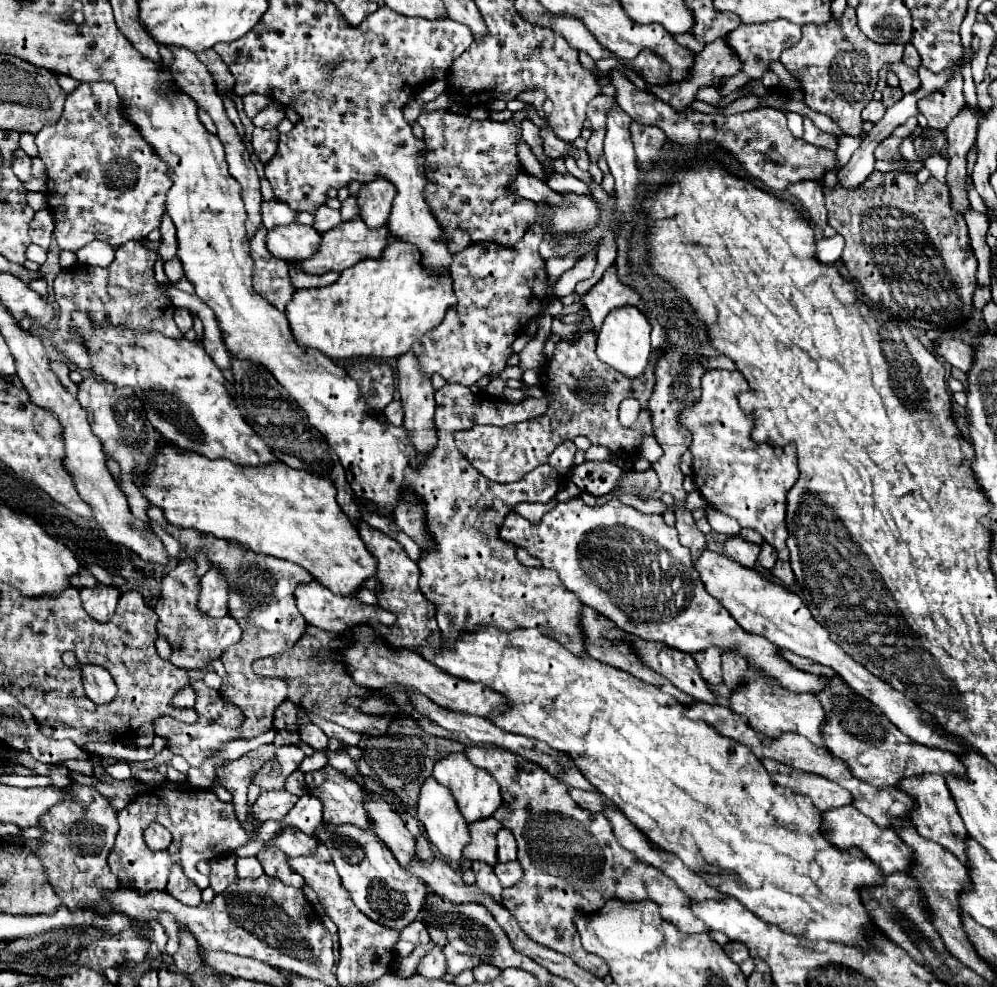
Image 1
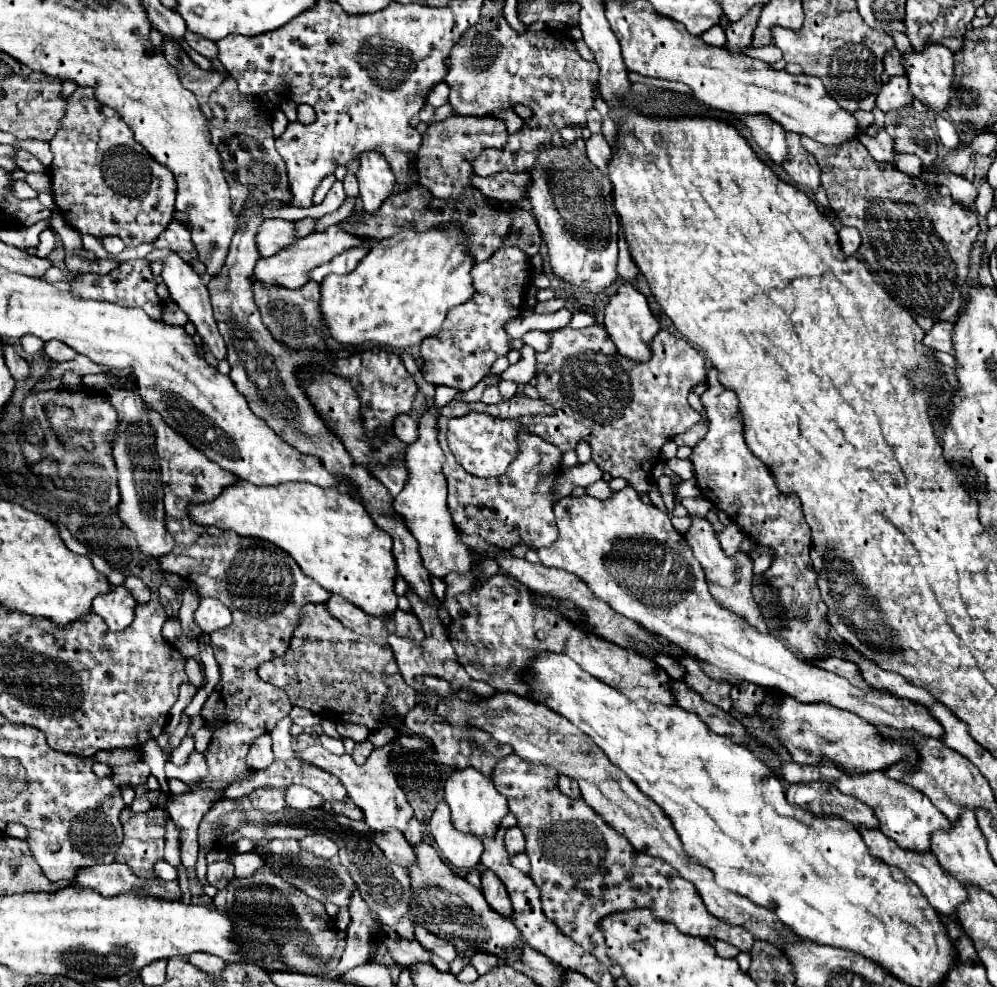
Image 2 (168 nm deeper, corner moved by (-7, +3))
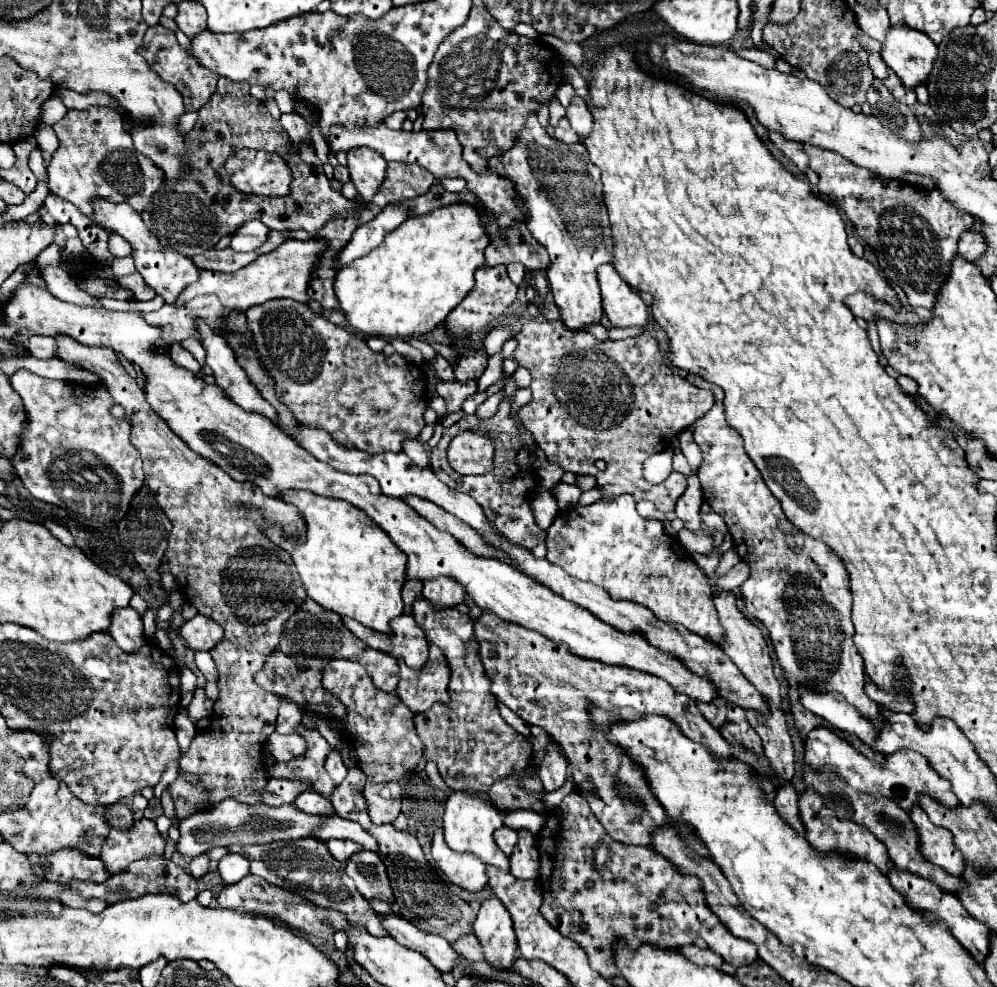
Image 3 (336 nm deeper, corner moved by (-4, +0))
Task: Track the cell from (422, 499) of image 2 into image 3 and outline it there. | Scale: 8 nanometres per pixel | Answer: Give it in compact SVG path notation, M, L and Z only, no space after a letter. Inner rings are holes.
M433 579L433 583L425 583L423 595L435 609L453 609L465 601L465 591L461 591L461 585L453 583L453 579Z

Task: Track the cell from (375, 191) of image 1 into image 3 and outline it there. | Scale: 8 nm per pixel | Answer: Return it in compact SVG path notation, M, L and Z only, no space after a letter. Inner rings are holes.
M355 147L347 151L347 167L357 193L363 199L371 199L385 179L387 161L371 147Z

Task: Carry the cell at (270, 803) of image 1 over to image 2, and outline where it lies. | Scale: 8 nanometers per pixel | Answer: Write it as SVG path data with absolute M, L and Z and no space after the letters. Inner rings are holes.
M290 786L286 788L286 806L292 810L308 810L308 808L318 808L324 800L316 792L304 786Z

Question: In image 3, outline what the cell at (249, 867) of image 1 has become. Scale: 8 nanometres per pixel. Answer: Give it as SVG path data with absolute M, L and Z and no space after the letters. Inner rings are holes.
M227 853L219 861L219 877L223 879L225 885L233 885L239 879L243 879L249 873L249 861L241 855L231 855Z

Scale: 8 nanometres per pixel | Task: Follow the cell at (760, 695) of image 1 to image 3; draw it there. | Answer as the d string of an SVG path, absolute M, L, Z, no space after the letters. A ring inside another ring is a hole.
M817 727L805 737L805 761L813 767L829 767L831 771L837 771L853 789L869 793L869 795L883 795L891 801L895 801L901 809L907 813L913 805L919 803L919 795L929 795L937 803L941 803L947 809L957 809L961 803L957 803L957 797L949 791L949 783L935 775L935 771L921 759L921 755L915 755L913 751L897 751L883 759L883 763L871 761L859 751L855 751L847 741L837 737L827 727Z

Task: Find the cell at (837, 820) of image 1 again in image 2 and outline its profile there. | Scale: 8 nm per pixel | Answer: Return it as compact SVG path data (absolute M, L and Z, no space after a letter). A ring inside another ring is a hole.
M860 826L860 834L862 834L864 842L868 844L870 852L880 856L880 860L888 860L888 864L900 868L924 892L924 896L928 898L928 904L932 904L932 908L936 912L946 914L946 916L956 920L956 904L960 904L960 900L964 900L964 886L950 872L946 872L940 866L940 862L936 860L936 856L932 856L932 852L916 852L916 850L900 848L894 840L884 836L878 828L864 828L864 826Z

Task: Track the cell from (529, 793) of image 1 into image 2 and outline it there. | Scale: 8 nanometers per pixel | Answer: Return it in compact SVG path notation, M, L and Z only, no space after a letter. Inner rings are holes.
M508 754L496 764L492 772L492 780L498 792L508 796L510 812L518 816L518 826L524 828L528 832L528 840L532 840L532 844L526 844L526 854L532 864L530 878L536 882L536 886L542 892L544 914L548 916L548 920L552 920L560 928L564 936L580 944L584 950L606 952L604 936L600 928L596 926L602 916L608 916L608 912L626 912L632 908L648 906L656 912L656 916L660 916L660 920L670 920L684 934L726 940L728 944L734 944L742 952L750 952L754 936L746 928L732 926L712 916L704 908L704 902L700 900L700 894L696 892L696 888L692 888L688 880L676 874L676 870L668 862L646 856L642 870L632 870L638 858L632 844L628 844L624 836L618 836L618 832L612 832L612 828L608 828L608 824L604 824L604 820L600 820L600 816L596 816L596 812L592 812L592 808L584 804L584 800L572 800L566 794L562 794L558 790L556 770L546 768L546 766L532 766L524 762L522 758L518 758L516 754Z

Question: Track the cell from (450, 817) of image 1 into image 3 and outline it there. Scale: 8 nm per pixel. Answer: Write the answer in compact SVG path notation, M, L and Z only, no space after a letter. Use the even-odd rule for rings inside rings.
M437 829L433 835L433 859L437 863L437 869L449 883L459 885L469 893L479 893L487 887L489 879L485 865L473 859L473 855L457 855L455 851L449 851L447 843L443 841L441 829Z

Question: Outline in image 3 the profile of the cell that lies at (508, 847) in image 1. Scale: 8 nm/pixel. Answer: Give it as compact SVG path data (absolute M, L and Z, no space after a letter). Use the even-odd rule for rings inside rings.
M501 827L501 829L497 829L495 831L495 843L499 845L499 849L505 853L505 855L511 855L513 853L513 847L515 847L515 843L517 843L517 831L515 829L509 829L509 827Z

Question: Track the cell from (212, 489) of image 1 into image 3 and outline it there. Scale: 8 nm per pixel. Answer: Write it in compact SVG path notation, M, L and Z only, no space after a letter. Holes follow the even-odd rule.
M289 491L289 495L283 495L283 501L299 507L307 523L305 539L289 539L277 525L271 525L265 535L291 555L307 595L341 617L357 619L379 633L391 633L389 621L403 615L405 607L401 597L401 589L407 581L405 553L377 523L345 501L319 497L307 491Z

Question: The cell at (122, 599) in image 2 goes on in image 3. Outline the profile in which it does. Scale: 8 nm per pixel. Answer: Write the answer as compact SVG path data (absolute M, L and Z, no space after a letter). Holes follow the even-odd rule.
M131 607L127 609L117 609L111 619L109 635L115 639L115 643L125 651L125 653L135 653L145 645L145 635L143 635L143 621L139 613Z

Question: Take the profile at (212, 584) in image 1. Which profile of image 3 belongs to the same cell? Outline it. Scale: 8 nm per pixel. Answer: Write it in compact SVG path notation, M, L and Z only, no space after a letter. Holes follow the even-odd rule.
M195 615L185 621L179 633L191 651L211 651L223 639L221 625L213 623L213 619L205 619L205 615Z

